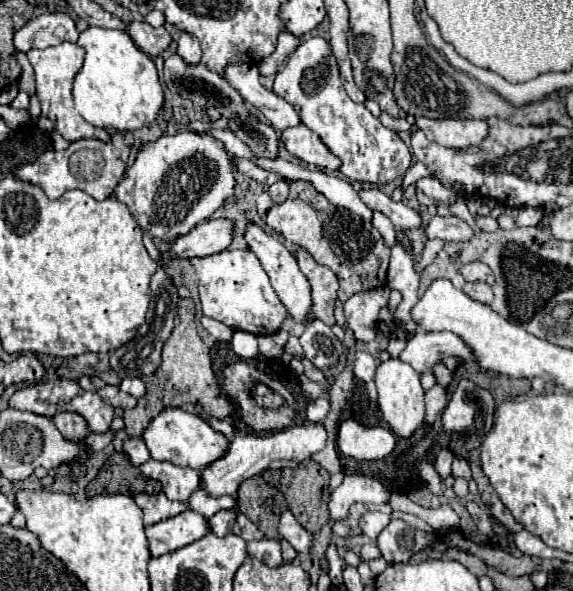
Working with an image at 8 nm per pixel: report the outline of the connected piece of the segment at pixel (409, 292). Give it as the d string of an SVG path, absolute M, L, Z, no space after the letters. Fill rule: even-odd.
M400 244L392 248L388 266L388 286L402 292L402 302L394 312L394 320L404 326L408 334L414 334L418 324L410 318L410 310L418 302L418 274L414 272L414 254Z

